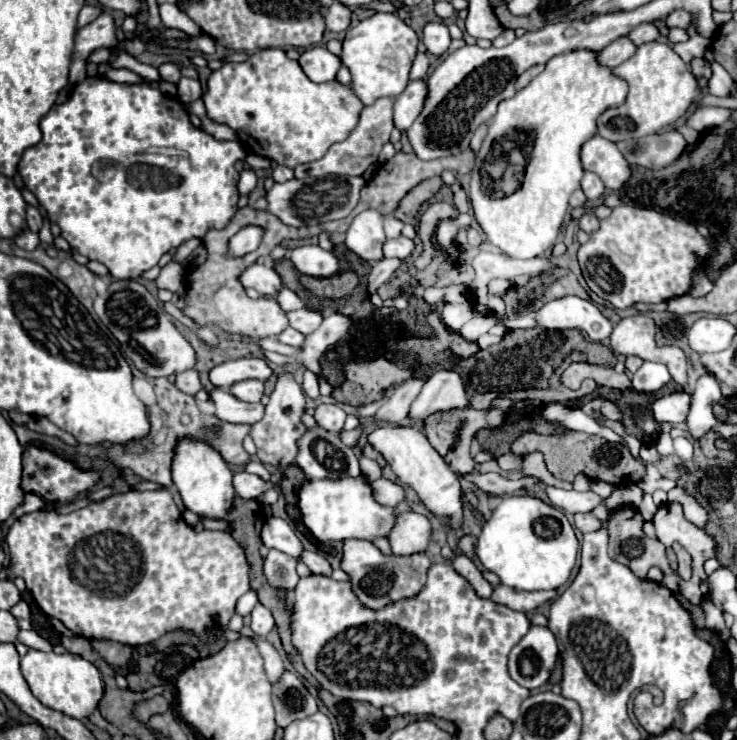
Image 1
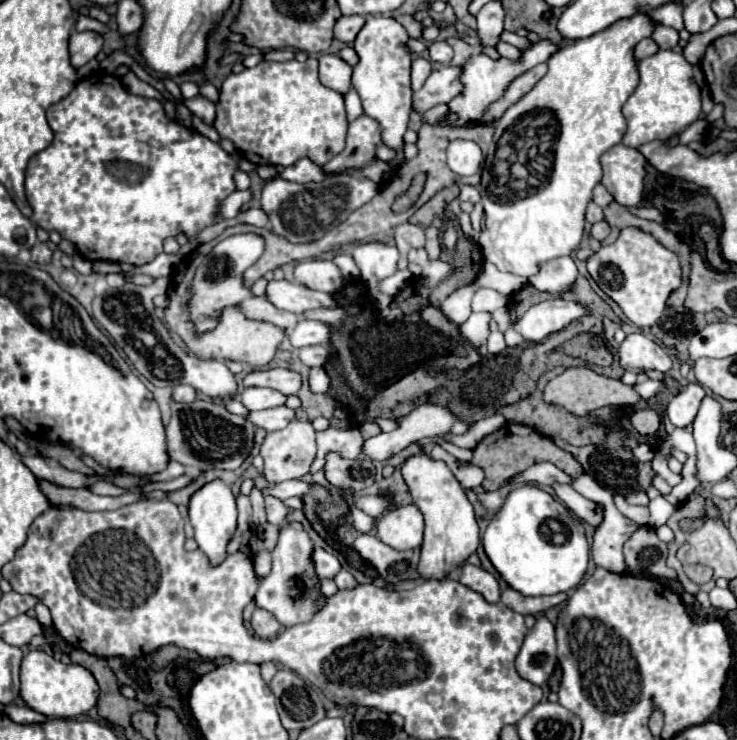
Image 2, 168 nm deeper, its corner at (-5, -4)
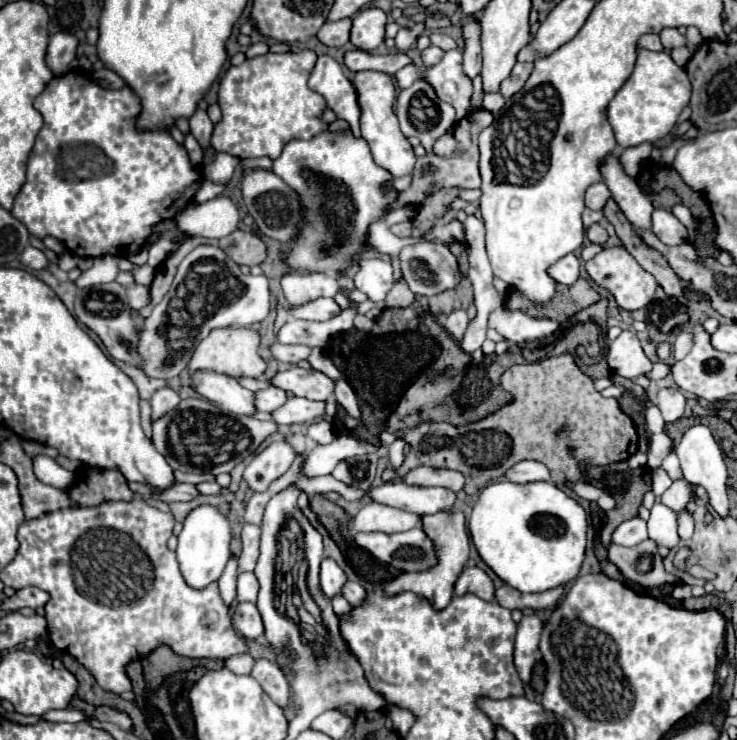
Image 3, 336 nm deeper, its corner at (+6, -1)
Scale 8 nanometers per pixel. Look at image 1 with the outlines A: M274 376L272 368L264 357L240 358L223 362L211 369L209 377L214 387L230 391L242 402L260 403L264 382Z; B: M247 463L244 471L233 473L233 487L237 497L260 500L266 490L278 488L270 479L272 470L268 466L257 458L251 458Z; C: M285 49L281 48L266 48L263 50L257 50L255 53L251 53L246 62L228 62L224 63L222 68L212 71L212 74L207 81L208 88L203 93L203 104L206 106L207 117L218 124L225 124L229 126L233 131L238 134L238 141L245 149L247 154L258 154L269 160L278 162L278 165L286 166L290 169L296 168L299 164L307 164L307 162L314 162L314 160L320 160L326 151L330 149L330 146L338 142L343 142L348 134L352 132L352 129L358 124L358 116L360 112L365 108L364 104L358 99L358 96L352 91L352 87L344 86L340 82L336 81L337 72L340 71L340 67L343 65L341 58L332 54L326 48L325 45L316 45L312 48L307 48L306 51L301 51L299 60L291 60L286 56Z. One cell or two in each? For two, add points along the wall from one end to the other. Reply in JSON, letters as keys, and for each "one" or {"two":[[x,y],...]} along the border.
{"A":{"two":[[263,383],[255,378],[241,379],[229,390]]},"B":{"two":[[244,471],[257,475],[270,480]]},"C":{"two":[[298,61],[302,70],[313,81],[335,80]]}}

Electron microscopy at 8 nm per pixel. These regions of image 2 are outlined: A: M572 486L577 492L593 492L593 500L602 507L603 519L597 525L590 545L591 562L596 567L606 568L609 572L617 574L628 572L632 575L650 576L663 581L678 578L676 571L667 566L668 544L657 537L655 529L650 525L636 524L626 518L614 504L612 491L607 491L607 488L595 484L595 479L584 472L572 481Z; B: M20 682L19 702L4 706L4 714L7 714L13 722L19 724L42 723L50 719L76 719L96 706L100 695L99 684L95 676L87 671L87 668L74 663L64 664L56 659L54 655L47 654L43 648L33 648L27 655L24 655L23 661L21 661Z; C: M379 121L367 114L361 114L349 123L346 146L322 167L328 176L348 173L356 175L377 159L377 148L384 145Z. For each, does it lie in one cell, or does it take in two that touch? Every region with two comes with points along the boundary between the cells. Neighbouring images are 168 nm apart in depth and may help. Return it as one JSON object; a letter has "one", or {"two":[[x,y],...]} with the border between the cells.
{"A":{"two":[[639,524],[621,548],[625,571]]},"B":{"two":[[19,702],[22,701],[28,707],[42,713],[49,719]]},"C":"one"}

